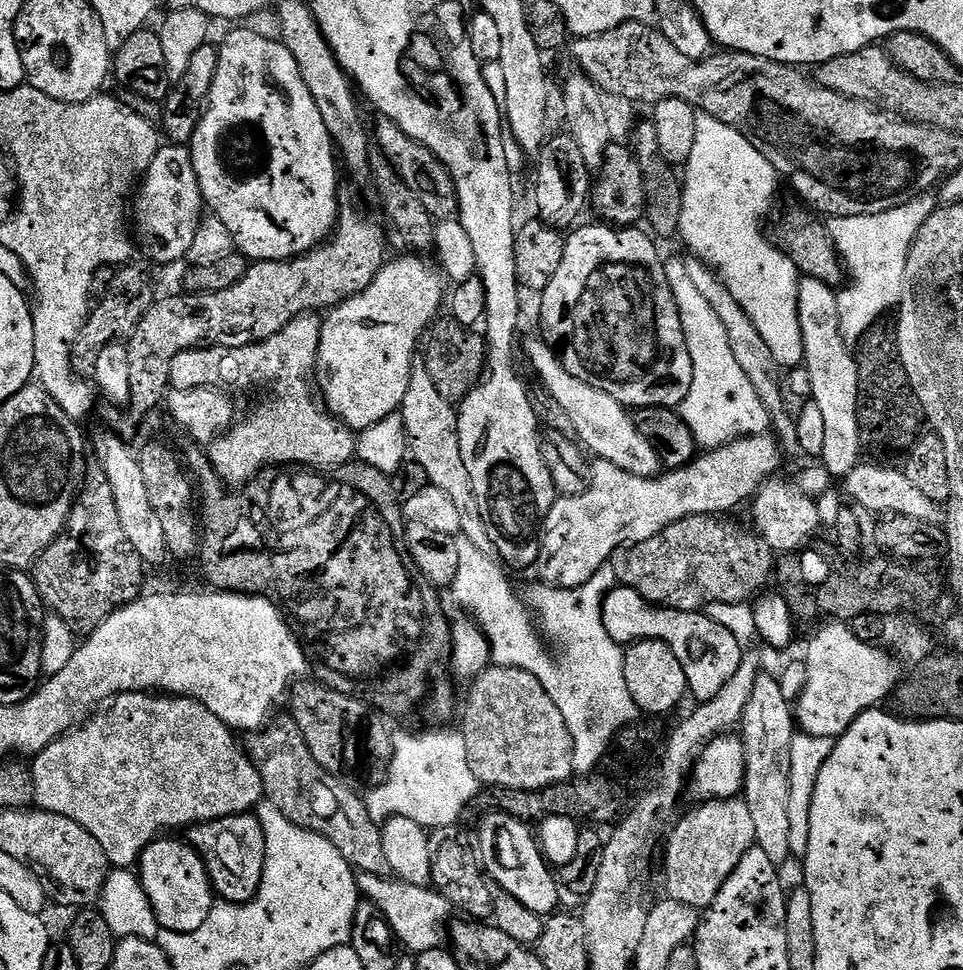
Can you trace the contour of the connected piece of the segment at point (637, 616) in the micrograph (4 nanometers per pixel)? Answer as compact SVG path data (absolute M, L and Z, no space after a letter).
M616 586L605 597L601 618L606 633L614 643L627 646L637 640L663 640L674 650L674 658L682 662L689 693L697 701L714 698L730 678L738 672L746 652L738 640L718 622L714 622L703 611L680 612L677 608L661 608L643 600L632 588Z

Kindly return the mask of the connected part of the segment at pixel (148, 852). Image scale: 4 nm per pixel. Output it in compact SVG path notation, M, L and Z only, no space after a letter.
M157 838L138 857L138 879L165 932L193 932L206 922L214 903L214 889L201 853L180 840Z

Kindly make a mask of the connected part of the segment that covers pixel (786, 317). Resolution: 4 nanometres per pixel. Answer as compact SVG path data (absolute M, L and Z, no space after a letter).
M697 115L696 133L694 134L694 150L690 150L690 158L688 163L682 168L682 187L684 197L682 198L682 214L680 215L680 231L679 235L684 236L684 240L688 243L688 248L692 251L691 255L700 263L712 269L719 281L724 284L726 290L733 295L734 301L749 316L750 322L753 323L754 330L758 330L758 334L762 336L762 341L769 348L770 353L776 359L777 365L784 364L799 365L804 359L802 332L799 330L799 288L801 277L796 270L796 263L789 256L784 255L775 243L767 235L760 233L760 219L767 214L772 208L772 199L776 196L776 180L778 181L778 173L772 169L770 162L766 162L766 158L762 158L762 154L758 154L758 150L754 150L754 146L750 146L750 142L738 130L734 130L730 126L726 126L721 120L715 120L713 116Z

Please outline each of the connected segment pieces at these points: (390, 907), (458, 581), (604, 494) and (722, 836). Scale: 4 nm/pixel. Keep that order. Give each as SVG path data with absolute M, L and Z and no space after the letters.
M366 872L357 875L356 886L357 891L365 899L374 902L382 910L397 941L403 947L405 945L409 953L429 952L430 949L440 948L443 945L442 936L444 934L445 937L448 924L446 920L449 914L452 914L452 907L449 901L435 889L418 887L401 880Z
M461 539L456 546L458 554L458 574L454 578L450 595L465 608L467 615L478 625L483 637L488 642L490 656L495 663L511 668L521 668L534 673L548 672L552 668L551 655L544 653L542 645L536 641L536 632L532 629L533 617L529 609L516 597L514 589L508 585L503 574L487 560L485 553Z
M744 436L741 440L733 439L729 444L697 455L691 463L683 467L673 467L665 471L659 478L635 476L613 464L597 461L594 476L587 481L584 491L577 496L561 495L554 501L552 509L542 521L542 535L538 540L538 568L544 571L543 579L549 585L577 588L587 582L600 567L607 565L615 552L635 541L638 534L651 535L653 532L659 532L665 524L685 520L687 516L728 514L724 512L738 507L744 496L751 497L771 477L768 475L779 466L777 437L772 436Z
M743 798L709 800L689 816L675 821L676 829L664 848L664 888L667 899L684 904L685 909L707 909L721 885L736 868L741 857L753 847L754 821Z

